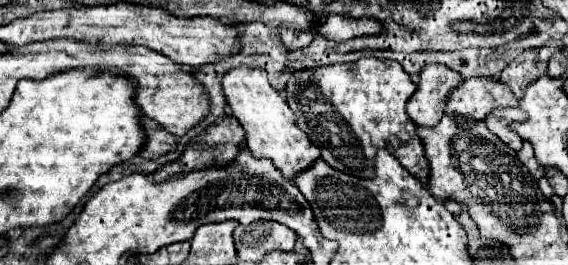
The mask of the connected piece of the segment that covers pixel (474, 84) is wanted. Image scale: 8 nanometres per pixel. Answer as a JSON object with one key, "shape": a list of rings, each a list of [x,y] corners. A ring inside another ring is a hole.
{"shape":[[[484,76],[462,80],[462,84],[450,92],[450,100],[446,100],[448,114],[460,114],[472,120],[484,120],[490,110],[502,106],[518,106],[516,96],[500,80]]]}

